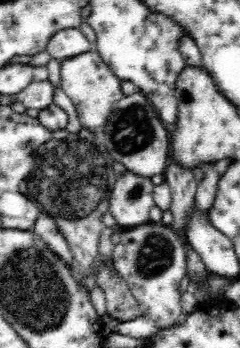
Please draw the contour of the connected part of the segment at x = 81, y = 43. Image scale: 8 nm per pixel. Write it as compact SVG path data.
M67 29L59 31L53 35L51 41L47 43L47 53L50 57L55 57L61 61L62 58L75 57L94 48L93 43L77 29Z

